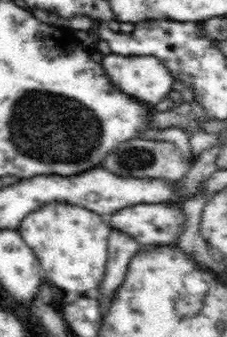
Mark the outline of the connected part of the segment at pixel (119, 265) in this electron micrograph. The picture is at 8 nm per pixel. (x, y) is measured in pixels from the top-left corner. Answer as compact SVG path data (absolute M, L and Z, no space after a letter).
M111 229L108 241L110 241L108 243L110 247L108 247L106 273L100 282L98 291L99 295L107 295L107 297L113 298L116 289L122 285L128 265L134 255L138 253L140 244L133 237L117 229Z

